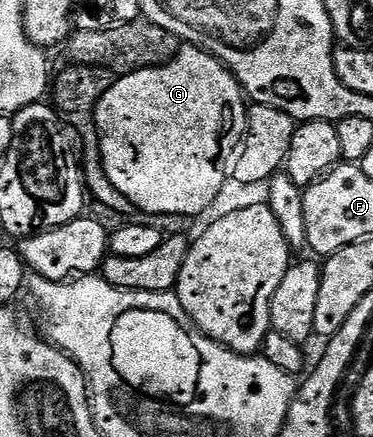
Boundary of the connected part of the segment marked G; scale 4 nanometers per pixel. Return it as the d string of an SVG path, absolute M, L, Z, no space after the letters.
M194 46L180 47L179 51L167 64L159 64L155 68L142 68L140 72L130 72L128 76L120 76L101 102L95 108L95 125L99 131L99 155L103 160L103 172L106 183L114 186L129 202L135 204L140 213L147 212L151 216L185 216L194 218L199 216L211 203L220 199L223 184L229 178L229 169L240 151L247 135L247 109L249 101L237 78L230 72L216 56L210 56L203 48Z

